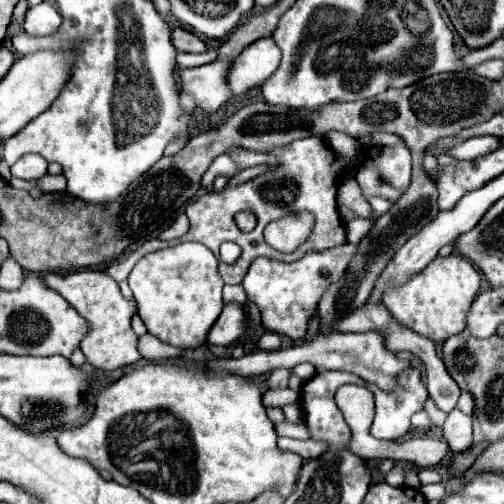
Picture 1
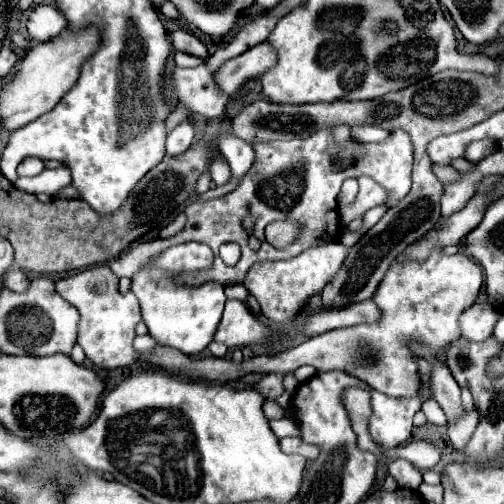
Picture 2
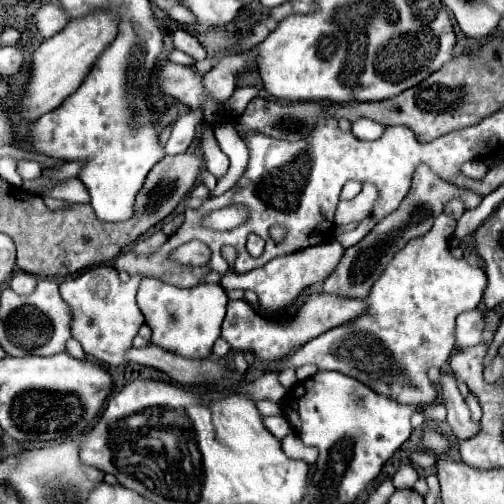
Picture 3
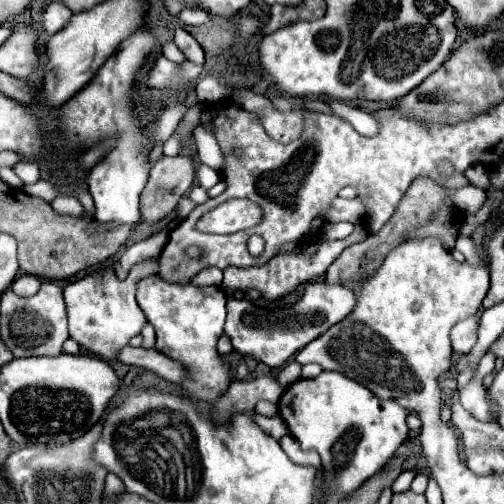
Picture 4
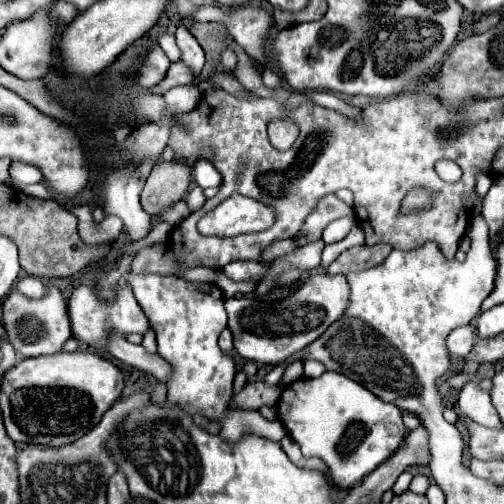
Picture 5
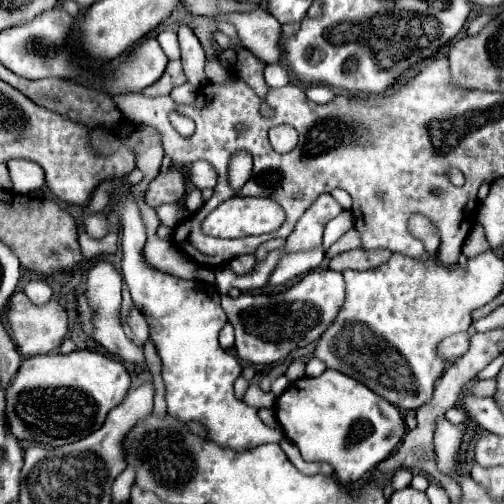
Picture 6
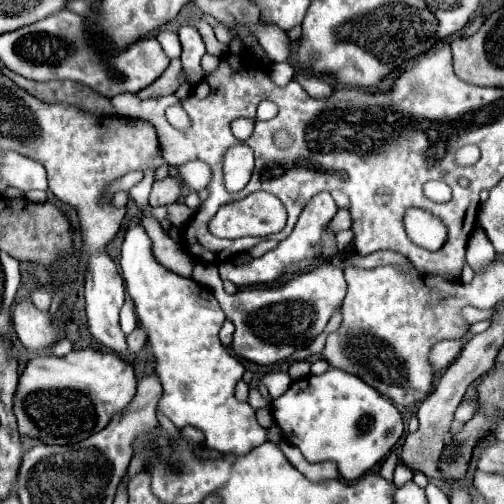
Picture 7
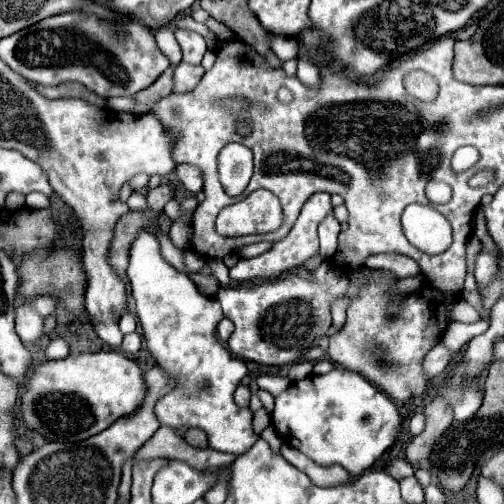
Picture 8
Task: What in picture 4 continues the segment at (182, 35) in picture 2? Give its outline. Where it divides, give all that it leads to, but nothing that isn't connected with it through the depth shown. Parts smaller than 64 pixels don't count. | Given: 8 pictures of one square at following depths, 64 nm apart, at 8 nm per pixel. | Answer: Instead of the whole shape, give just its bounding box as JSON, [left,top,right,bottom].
[174,28,204,64]

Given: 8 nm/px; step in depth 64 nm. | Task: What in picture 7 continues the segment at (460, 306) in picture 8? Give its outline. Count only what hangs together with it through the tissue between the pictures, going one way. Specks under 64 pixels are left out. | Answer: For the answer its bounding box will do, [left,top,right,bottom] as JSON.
[462,306,492,324]

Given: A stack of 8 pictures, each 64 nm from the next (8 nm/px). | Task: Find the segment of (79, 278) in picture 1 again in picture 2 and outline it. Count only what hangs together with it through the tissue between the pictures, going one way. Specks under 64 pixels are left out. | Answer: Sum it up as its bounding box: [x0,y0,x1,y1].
[56,266,142,368]

